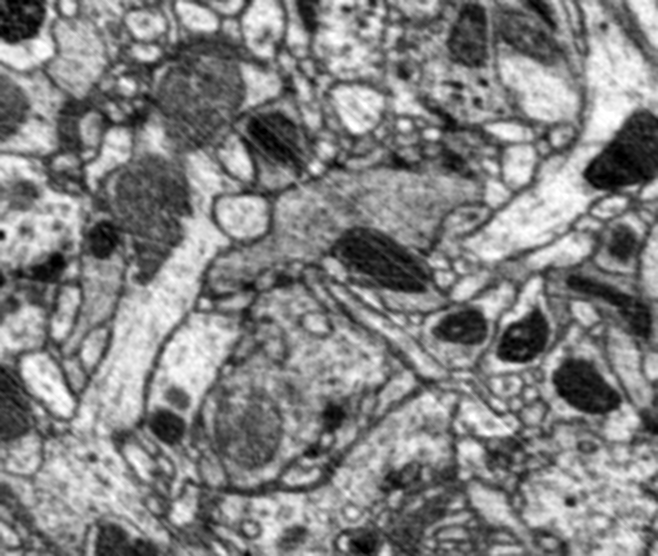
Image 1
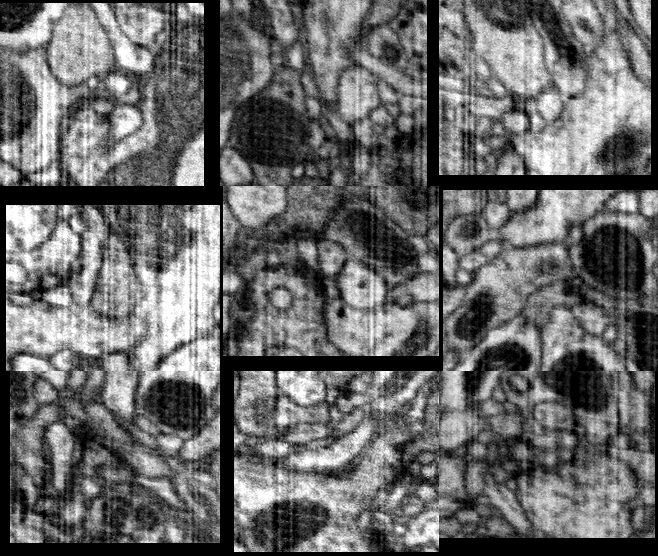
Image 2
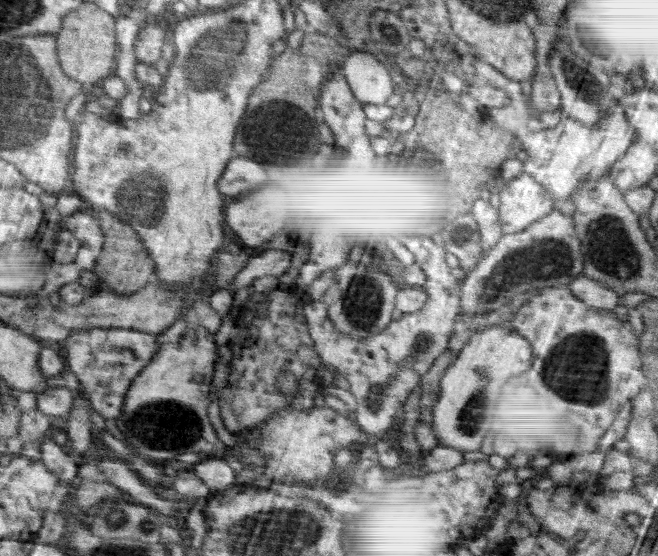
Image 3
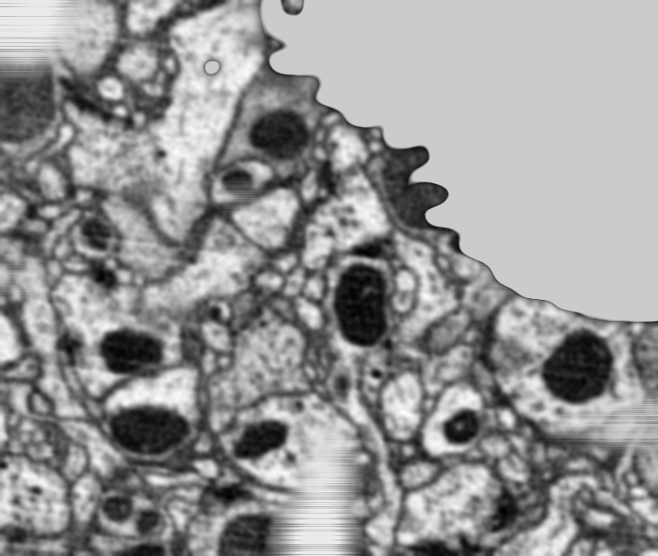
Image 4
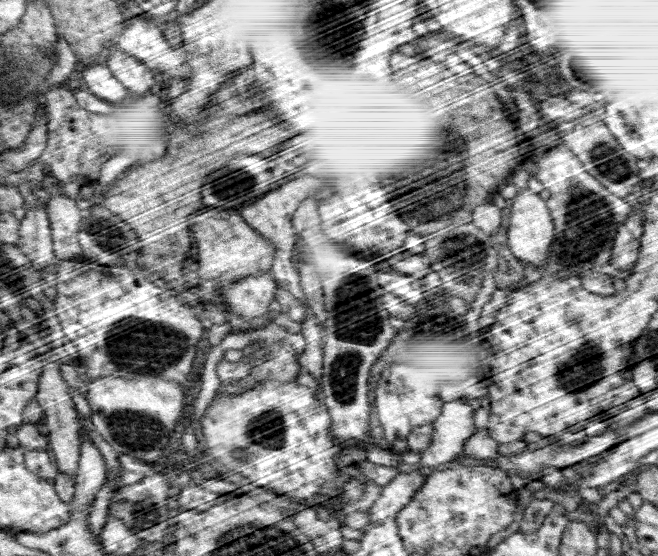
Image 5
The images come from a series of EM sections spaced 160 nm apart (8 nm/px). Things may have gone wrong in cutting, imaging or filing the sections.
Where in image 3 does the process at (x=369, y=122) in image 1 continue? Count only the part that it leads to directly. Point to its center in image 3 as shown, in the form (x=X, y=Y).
(x=370, y=79)

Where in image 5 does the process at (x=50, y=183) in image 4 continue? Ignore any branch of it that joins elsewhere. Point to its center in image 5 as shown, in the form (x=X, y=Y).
(x=64, y=214)

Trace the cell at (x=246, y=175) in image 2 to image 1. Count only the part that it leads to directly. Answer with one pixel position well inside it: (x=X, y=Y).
(x=236, y=156)

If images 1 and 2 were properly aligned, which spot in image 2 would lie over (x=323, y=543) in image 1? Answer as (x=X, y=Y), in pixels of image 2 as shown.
(x=339, y=527)

